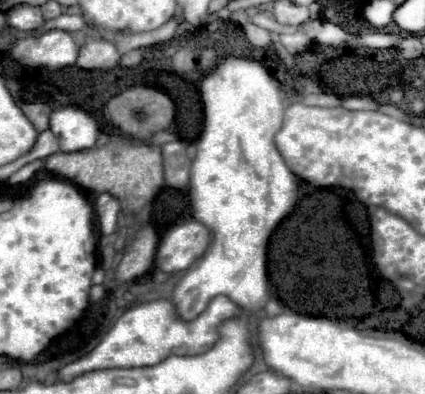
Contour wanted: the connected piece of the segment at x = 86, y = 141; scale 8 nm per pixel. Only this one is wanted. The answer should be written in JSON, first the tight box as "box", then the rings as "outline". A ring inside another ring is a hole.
{"box":[50,108,98,152],"outline":[[[60,108],[50,116],[50,130],[60,140],[62,152],[80,152],[96,146],[98,122],[80,108]]]}

